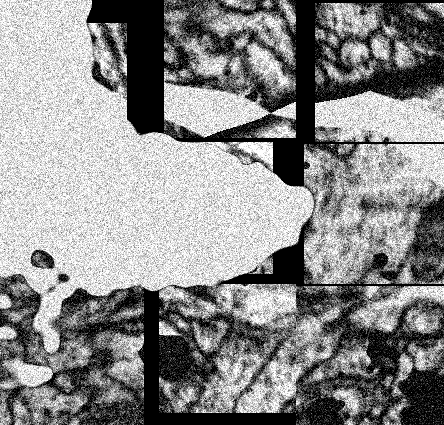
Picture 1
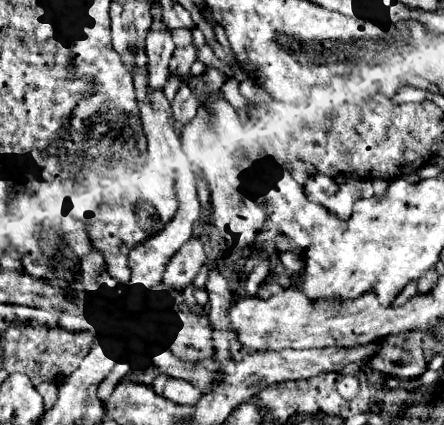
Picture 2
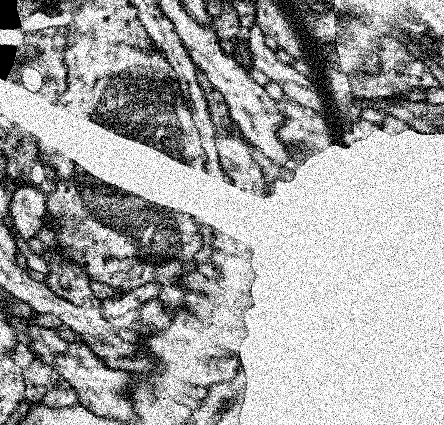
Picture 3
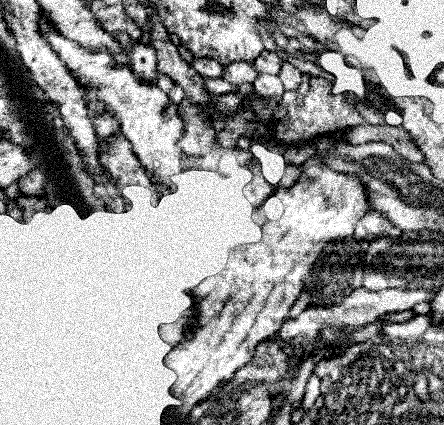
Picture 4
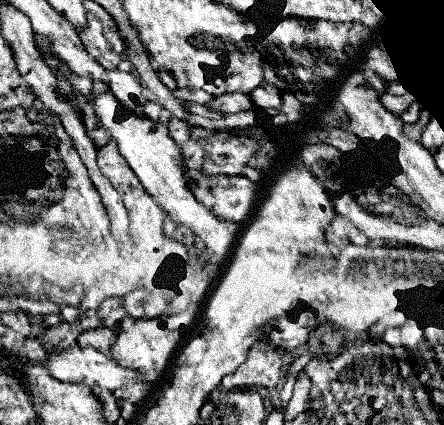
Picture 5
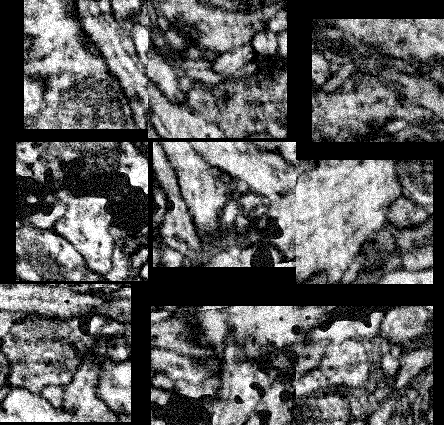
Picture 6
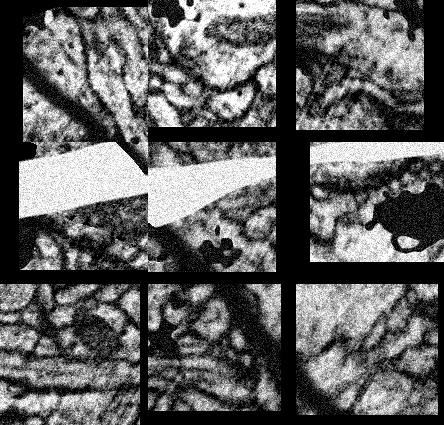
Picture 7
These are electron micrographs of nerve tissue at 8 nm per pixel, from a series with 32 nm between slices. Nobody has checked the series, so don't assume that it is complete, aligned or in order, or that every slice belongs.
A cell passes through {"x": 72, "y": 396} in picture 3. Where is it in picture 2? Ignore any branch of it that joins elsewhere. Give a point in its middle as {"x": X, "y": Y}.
{"x": 49, "y": 391}

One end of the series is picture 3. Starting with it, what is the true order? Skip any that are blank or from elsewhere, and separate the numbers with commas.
3, 4, 5, 1, 6, 7, 2

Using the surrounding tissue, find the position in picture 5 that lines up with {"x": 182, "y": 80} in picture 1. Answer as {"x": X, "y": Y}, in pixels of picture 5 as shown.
{"x": 46, "y": 105}

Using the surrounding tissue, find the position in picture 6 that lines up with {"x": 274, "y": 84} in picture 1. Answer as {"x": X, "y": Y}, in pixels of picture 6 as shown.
{"x": 155, "y": 104}

